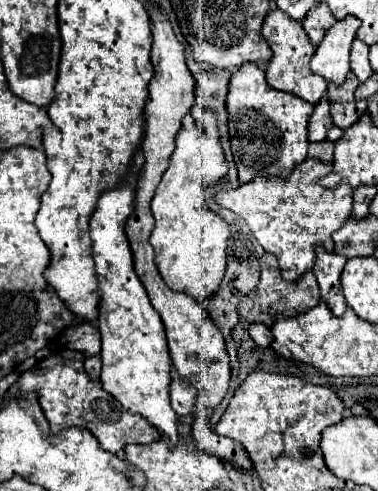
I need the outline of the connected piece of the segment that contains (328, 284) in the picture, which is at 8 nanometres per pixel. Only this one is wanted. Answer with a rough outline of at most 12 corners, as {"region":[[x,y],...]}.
{"region":[[316,246],[314,274],[334,316],[346,310],[340,274],[346,256]]}

